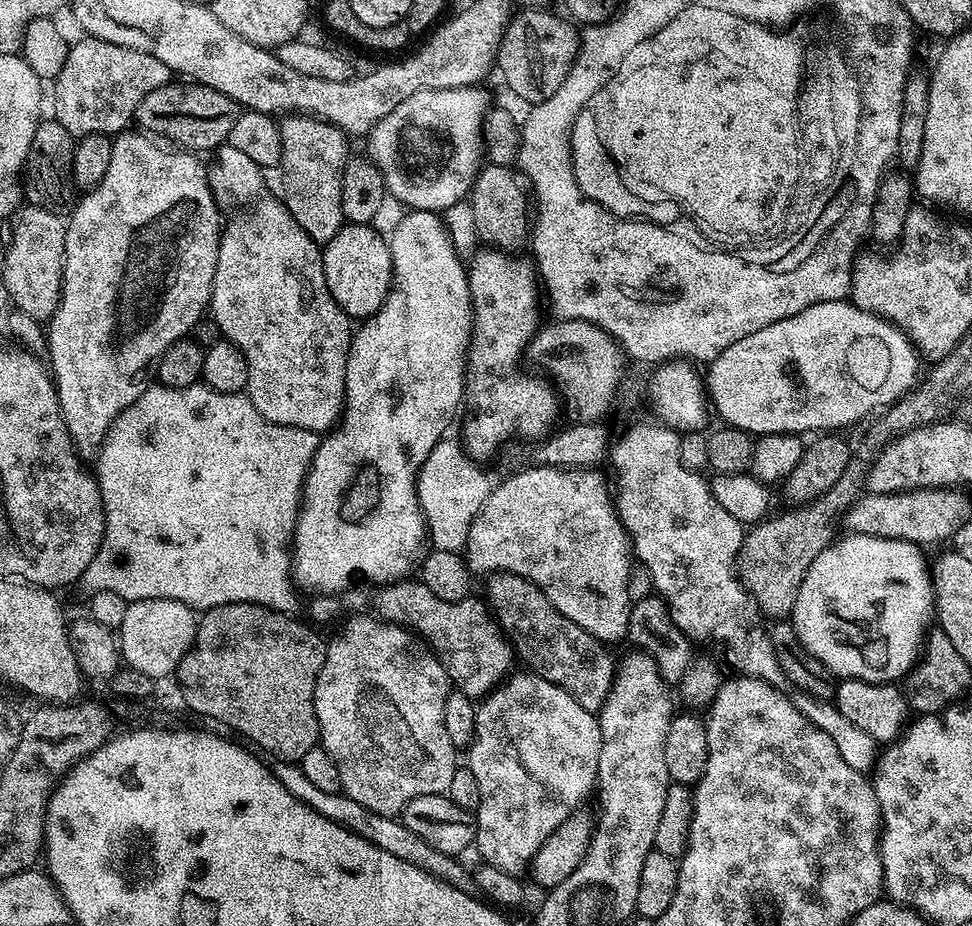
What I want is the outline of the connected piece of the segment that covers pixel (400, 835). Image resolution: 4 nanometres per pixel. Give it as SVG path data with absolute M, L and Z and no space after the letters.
M280 762L275 765L274 771L276 777L282 782L282 786L286 786L286 790L290 790L290 794L294 794L294 798L306 802L314 810L318 810L318 814L322 814L326 818L338 822L344 828L348 828L354 834L366 838L366 842L378 846L378 850L386 850L386 854L394 854L394 858L402 858L402 862L410 862L410 866L418 866L418 870L422 870L458 890L476 892L475 875L471 871L467 872L459 864L461 861L457 857L446 854L442 850L434 850L434 846L430 846L430 842L418 838L418 834L414 834L414 830L407 828L403 819L374 814L374 810L366 810L366 806L354 802L354 798L345 796L343 791L322 794L322 790L316 789L307 780L306 774L302 774L299 763Z

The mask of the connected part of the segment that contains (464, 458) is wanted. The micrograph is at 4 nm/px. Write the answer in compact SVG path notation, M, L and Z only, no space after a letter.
M442 439L438 442L438 446L434 446L434 450L430 450L430 458L426 458L416 479L416 493L424 511L424 521L428 523L428 535L433 549L459 553L467 549L470 526L494 487L493 481L488 481L487 474L479 468L481 467L464 451L459 439Z

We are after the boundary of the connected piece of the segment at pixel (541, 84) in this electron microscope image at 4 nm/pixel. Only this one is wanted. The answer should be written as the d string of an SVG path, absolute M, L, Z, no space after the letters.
M524 10L515 15L508 24L508 30L502 38L496 55L495 67L498 72L500 68L500 76L504 79L505 86L518 99L525 100L525 105L528 106L541 104L543 100L550 98L550 94L554 94L554 90L558 90L558 86L562 86L562 82L566 82L577 56L580 55L581 29L571 19L565 18L563 15L561 15L562 17L555 16L555 14L556 12L552 10L548 12Z

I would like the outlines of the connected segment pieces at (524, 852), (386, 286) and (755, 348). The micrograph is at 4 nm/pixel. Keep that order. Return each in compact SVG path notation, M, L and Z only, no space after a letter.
M527 670L518 672L509 675L503 683L493 688L487 696L479 701L476 709L476 737L472 739L472 747L467 749L466 752L466 756L468 756L466 766L474 774L474 778L478 778L478 790L480 791L480 804L474 813L476 821L475 851L480 851L481 857L479 859L483 863L493 864L498 866L498 870L513 874L523 873L523 868L525 871L531 865L534 854L538 854L542 842L546 842L546 838L550 834L554 834L554 830L558 830L558 826L562 826L562 822L566 822L566 818L571 812L577 811L583 805L580 803L591 792L593 795L596 788L596 775L598 774L598 754L604 745L597 713L586 711L569 692L554 686L554 682L546 682L546 678L537 676L536 673Z
M345 222L322 248L322 274L326 274L326 286L338 302L338 306L353 321L363 322L384 305L384 300L392 288L392 255L388 240L375 232L372 224L349 224Z
M847 299L831 300L818 302L790 318L770 322L762 330L754 330L754 334L738 338L734 346L726 346L707 365L706 388L715 415L717 412L727 427L740 428L756 438L775 432L805 434L811 428L844 430L840 428L866 410L896 403L906 386L917 379L916 360L918 353L901 329Z

